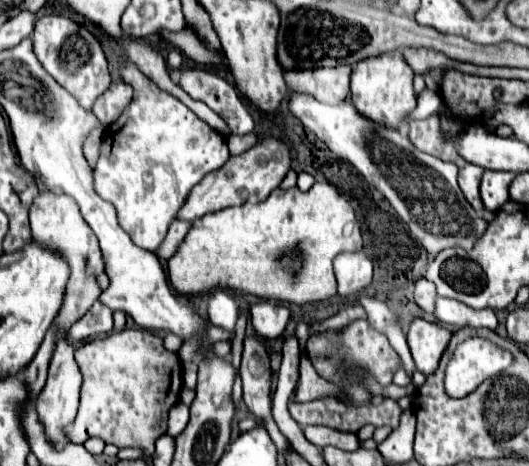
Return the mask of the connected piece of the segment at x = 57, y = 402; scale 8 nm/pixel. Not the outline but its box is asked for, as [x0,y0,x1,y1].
[34,336,80,450]

